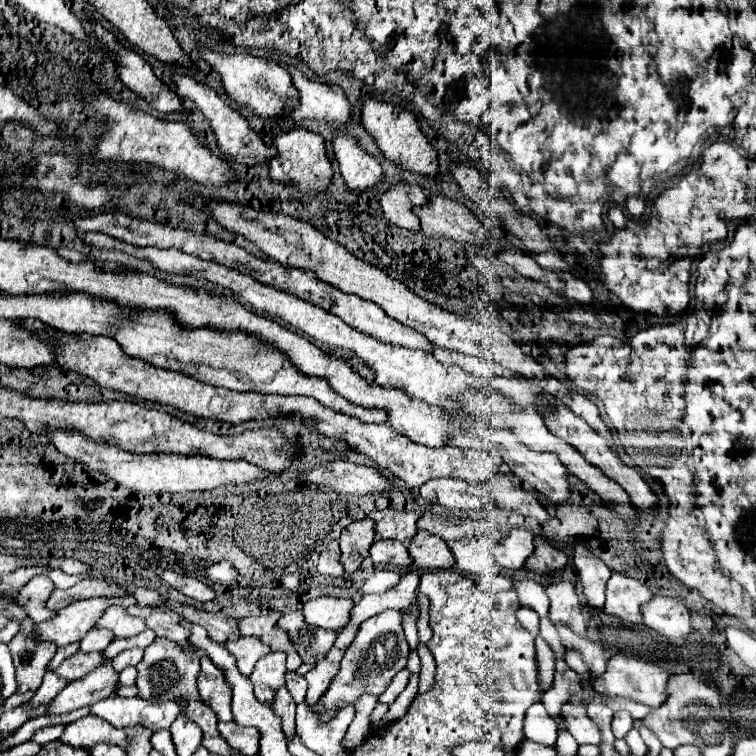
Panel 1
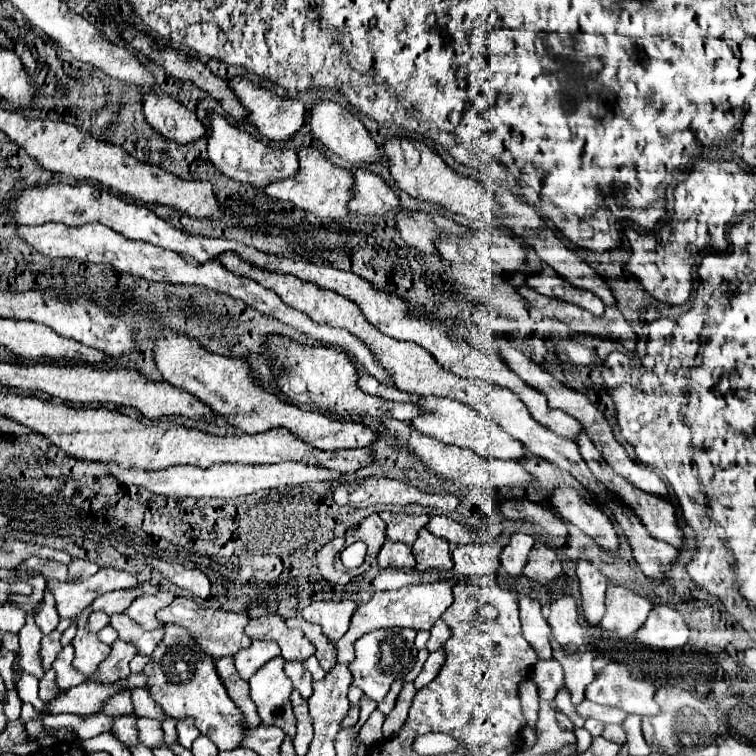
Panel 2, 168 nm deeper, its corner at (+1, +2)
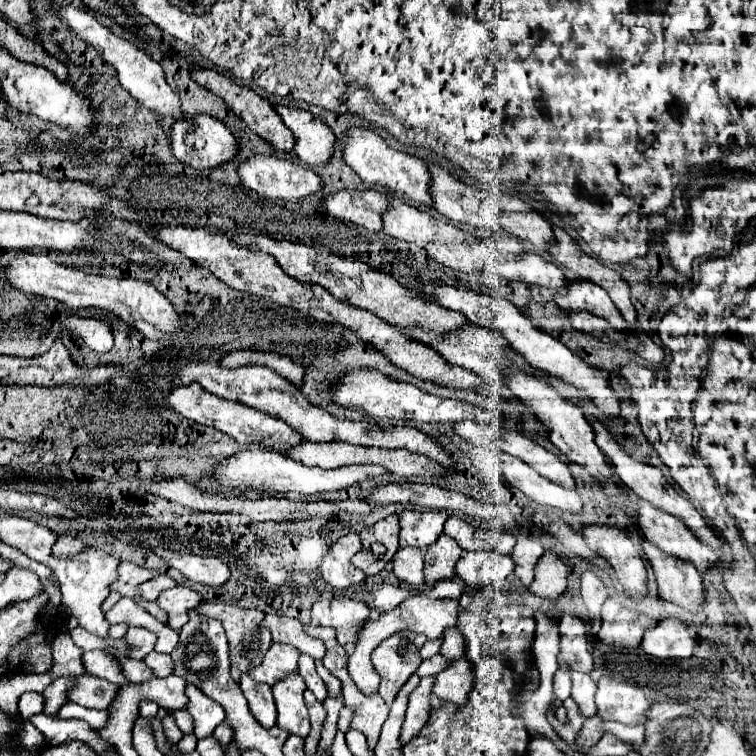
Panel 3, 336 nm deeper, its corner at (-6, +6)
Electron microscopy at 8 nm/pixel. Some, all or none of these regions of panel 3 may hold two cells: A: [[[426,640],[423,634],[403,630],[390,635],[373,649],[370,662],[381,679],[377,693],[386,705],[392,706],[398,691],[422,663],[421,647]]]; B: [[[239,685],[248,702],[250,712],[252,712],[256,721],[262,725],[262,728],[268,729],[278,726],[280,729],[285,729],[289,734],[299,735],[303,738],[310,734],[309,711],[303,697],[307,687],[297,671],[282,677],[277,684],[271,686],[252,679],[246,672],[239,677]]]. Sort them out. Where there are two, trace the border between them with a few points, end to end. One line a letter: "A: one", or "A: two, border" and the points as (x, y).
A: one
B: two, border (271, 686), (270, 690), (276, 707), (276, 725)

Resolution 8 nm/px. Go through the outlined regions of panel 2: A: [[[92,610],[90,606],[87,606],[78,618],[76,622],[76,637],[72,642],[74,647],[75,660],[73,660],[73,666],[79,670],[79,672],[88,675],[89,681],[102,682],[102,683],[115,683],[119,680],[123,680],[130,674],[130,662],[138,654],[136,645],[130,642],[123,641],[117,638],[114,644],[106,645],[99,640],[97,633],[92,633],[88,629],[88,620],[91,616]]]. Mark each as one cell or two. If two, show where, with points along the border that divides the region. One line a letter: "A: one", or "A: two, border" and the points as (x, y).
A: two, border (110, 646), (109, 654), (89, 677)

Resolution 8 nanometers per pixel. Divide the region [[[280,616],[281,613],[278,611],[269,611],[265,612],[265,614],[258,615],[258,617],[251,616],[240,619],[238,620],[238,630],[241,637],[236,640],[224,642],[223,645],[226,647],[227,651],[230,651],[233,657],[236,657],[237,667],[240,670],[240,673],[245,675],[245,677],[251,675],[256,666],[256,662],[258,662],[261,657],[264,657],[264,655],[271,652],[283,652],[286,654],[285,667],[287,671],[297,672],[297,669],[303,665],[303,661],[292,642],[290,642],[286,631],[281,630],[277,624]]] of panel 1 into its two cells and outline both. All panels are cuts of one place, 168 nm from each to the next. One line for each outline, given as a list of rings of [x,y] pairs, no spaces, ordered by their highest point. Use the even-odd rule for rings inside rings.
[[[269,611],[258,617],[251,616],[238,620],[238,630],[241,636],[254,636],[270,647],[271,652],[283,652],[287,658],[285,667],[287,671],[297,672],[303,665],[296,648],[288,638],[286,631],[281,630],[277,624],[281,613]]]
[[[241,636],[236,640],[225,641],[223,645],[236,657],[237,667],[245,677],[251,675],[261,657],[271,653],[270,647],[254,636]]]

